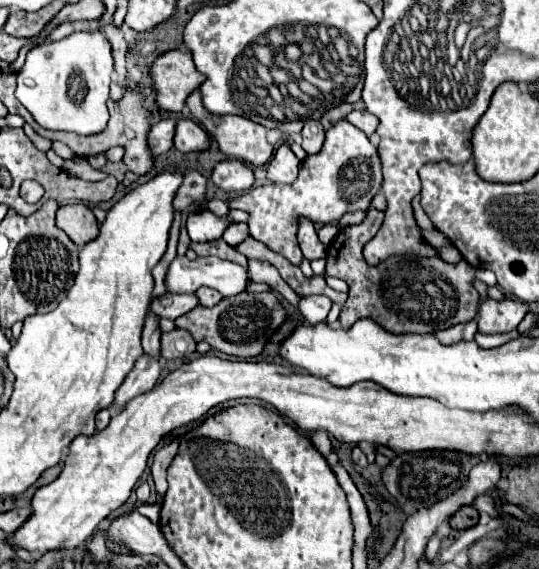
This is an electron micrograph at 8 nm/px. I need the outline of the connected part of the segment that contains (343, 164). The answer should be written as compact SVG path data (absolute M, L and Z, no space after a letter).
M339 120L333 128L327 130L321 152L307 156L301 162L299 178L293 184L257 186L229 202L229 206L249 212L247 224L255 240L267 244L273 252L285 256L291 264L299 264L303 260L303 254L297 244L297 216L307 217L313 223L322 225L332 223L333 220L337 222L347 212L367 210L371 198L377 194L379 188L381 160L377 156L377 148L359 128L355 128L347 120Z

